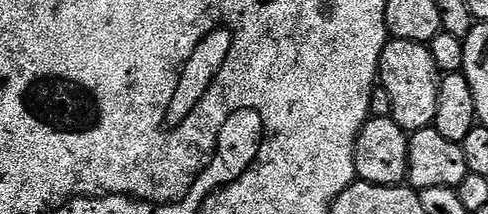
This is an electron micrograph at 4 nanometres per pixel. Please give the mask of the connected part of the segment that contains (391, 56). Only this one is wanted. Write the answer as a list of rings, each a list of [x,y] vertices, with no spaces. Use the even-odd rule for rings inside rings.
[[[391,39],[381,51],[377,81],[381,89],[383,85],[391,100],[389,115],[408,135],[416,133],[418,129],[432,128],[440,80],[441,74],[433,63],[433,55],[427,45]]]

